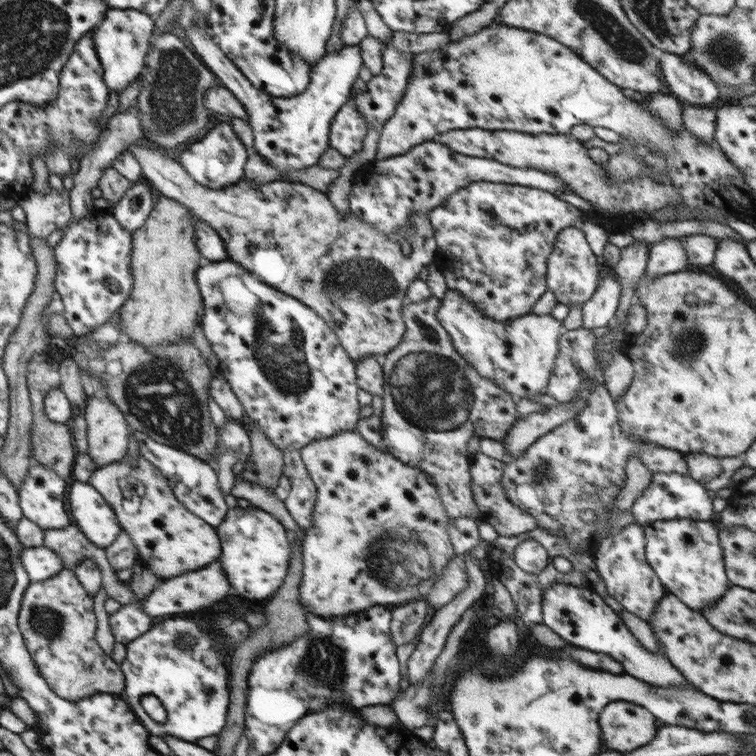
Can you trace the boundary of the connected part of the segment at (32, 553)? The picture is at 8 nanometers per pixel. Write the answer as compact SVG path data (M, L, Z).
M43 544L22 549L21 560L32 582L50 579L66 568L62 556L58 556L58 553Z

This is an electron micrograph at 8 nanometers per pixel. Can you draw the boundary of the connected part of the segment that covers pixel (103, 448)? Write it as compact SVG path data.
M95 398L87 402L87 455L93 466L119 462L126 456L129 441L129 425L122 412L107 398Z

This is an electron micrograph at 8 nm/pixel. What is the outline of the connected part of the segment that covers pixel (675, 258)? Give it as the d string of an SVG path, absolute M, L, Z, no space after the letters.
M664 237L649 247L649 259L643 276L652 279L658 275L681 271L687 266L688 255L680 239Z

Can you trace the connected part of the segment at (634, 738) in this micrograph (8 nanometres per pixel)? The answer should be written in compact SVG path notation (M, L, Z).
M614 701L600 713L604 750L628 753L650 743L656 735L655 716L639 702Z

